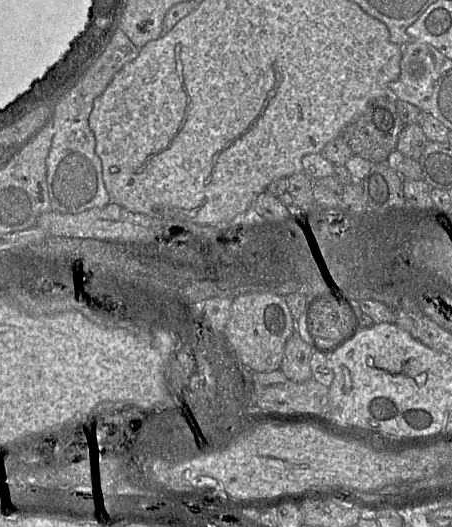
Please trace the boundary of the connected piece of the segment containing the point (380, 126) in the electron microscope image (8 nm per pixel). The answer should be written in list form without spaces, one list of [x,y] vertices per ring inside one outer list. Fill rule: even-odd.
[[[387,94],[371,100],[365,110],[346,125],[340,137],[349,145],[354,155],[373,163],[386,162],[389,154],[396,149],[404,126],[397,113],[395,99]]]

